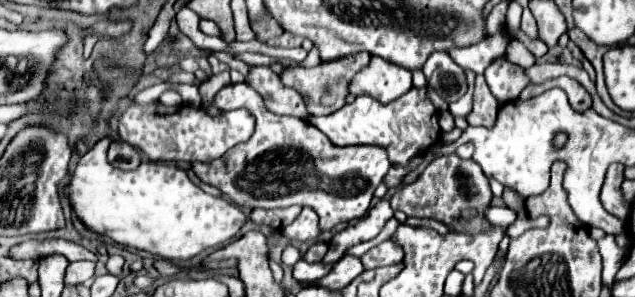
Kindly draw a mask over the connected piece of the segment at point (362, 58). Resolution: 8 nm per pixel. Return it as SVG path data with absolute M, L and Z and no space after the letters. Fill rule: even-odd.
M358 52L358 54L352 56L352 60L350 60L350 54L348 54L348 56L336 58L336 60L330 60L330 62L322 62L318 66L314 66L314 68L304 68L304 66L284 68L284 72L280 76L282 76L282 82L286 86L302 92L302 96L306 100L306 106L308 106L308 112L312 116L324 116L324 114L332 114L336 110L340 110L346 104L344 98L348 96L348 84L350 84L350 80L368 62L370 62L370 54L368 52Z

